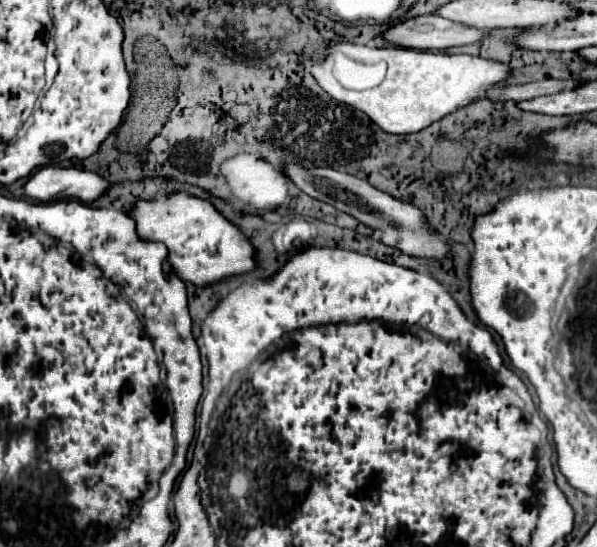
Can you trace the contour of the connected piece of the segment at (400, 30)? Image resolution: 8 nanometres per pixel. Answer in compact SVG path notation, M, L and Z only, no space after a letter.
M418 16L402 24L396 24L386 32L386 40L404 48L452 48L478 42L478 38L488 36L490 30L474 30L472 26L462 26L460 22L442 16Z

